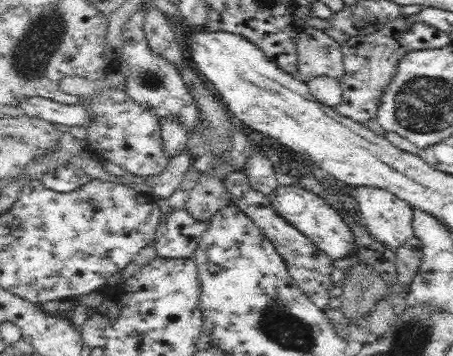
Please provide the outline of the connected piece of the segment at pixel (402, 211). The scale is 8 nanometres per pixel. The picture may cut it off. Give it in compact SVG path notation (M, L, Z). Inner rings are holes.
M357 186L352 195L356 199L358 209L360 209L362 224L384 247L396 251L409 238L415 236L412 226L413 206L410 206L405 200L398 198L386 189L371 186Z

